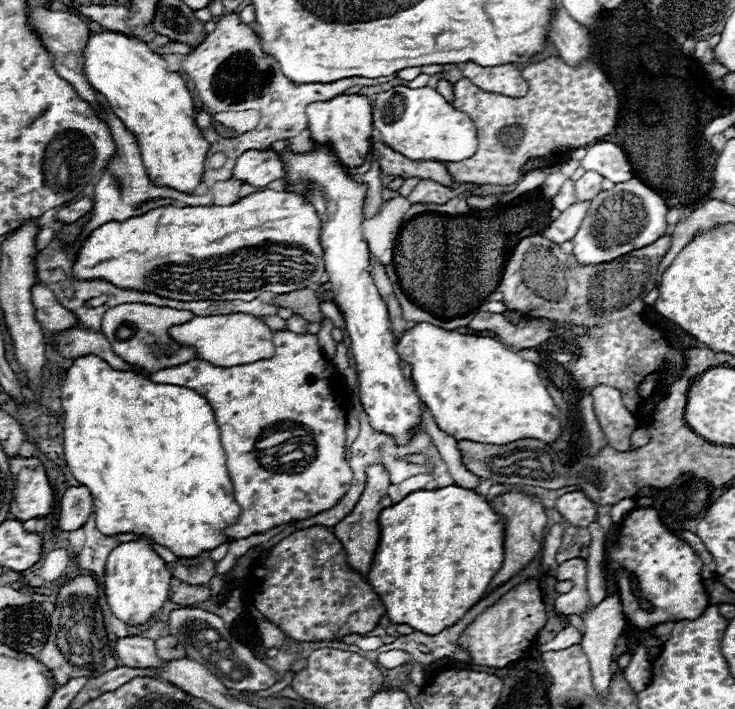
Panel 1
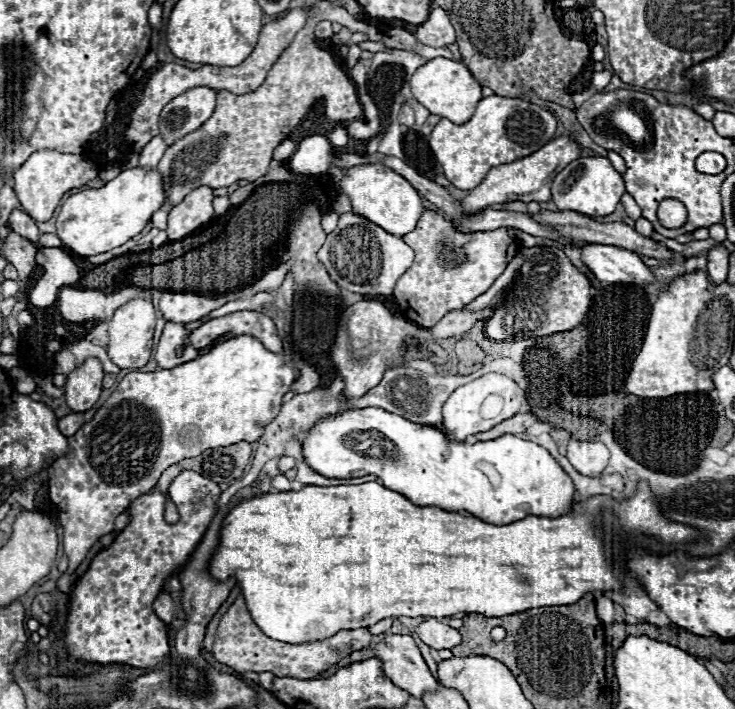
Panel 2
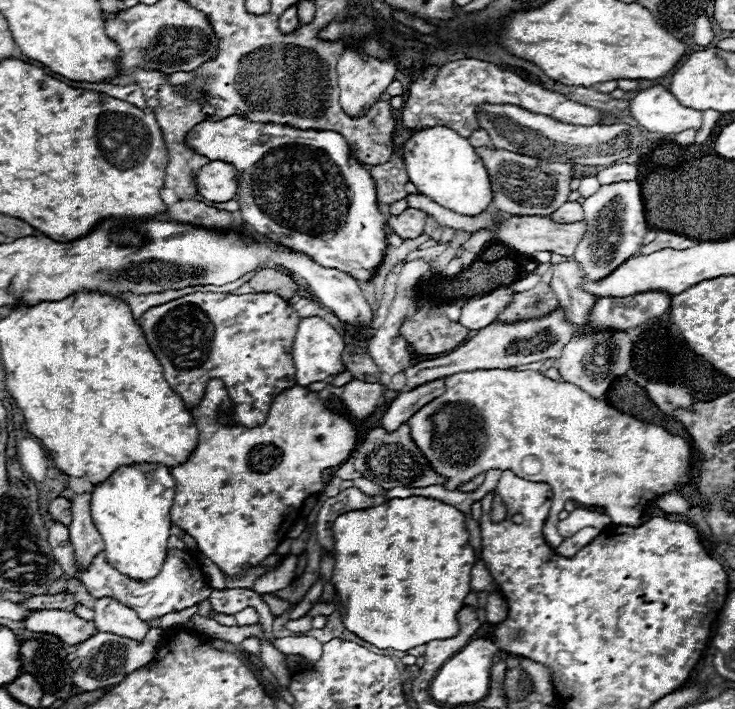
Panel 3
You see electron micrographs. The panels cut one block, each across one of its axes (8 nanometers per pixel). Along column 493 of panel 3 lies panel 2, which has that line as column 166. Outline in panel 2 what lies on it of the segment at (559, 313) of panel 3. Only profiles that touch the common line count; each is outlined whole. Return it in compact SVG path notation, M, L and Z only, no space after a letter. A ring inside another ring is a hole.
M168 322L164 326L160 344L154 352L154 358L160 368L174 368L178 364L184 364L186 360L194 360L198 356L198 350L188 342L188 332L184 324Z

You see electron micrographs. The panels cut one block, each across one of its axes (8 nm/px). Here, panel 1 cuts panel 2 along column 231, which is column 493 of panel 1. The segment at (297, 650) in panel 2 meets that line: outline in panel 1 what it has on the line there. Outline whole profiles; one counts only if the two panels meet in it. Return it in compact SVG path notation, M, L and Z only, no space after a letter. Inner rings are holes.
M528 580L514 590L510 590L506 596L502 596L492 608L488 608L484 614L480 614L472 626L466 628L460 642L470 650L472 664L490 666L490 668L502 668L514 660L520 660L528 654L528 648L534 642L534 636L546 626L546 606L542 600L542 592L538 582Z

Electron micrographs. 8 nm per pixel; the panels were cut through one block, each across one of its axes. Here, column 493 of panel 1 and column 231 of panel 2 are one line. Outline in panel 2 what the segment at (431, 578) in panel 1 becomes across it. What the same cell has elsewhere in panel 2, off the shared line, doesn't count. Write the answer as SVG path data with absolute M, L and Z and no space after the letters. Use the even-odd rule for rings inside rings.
M366 482L366 484L358 484L358 486L306 486L306 488L302 488L302 490L290 490L290 492L268 492L268 494L260 494L260 496L252 496L252 498L248 498L248 500L244 500L244 502L238 502L238 504L236 504L236 506L234 506L234 508L232 508L232 510L230 510L230 512L228 512L228 514L226 514L226 518L224 518L224 522L222 522L222 532L220 532L220 538L218 538L218 548L216 548L216 550L214 550L214 556L212 556L212 558L210 558L210 564L208 564L208 572L210 572L210 574L212 574L212 576L214 576L214 580L228 580L228 578L234 578L234 580L236 580L236 582L238 582L238 586L240 586L240 592L242 592L242 596L244 596L244 600L246 600L246 608L248 608L248 612L250 612L250 616L252 616L252 620L254 620L254 624L258 624L258 628L260 628L260 630L262 630L262 632L264 632L264 634L266 634L266 636L270 636L270 638L274 638L274 640L282 640L282 642L288 642L288 644L304 644L304 642L310 642L310 640L324 640L324 638L326 638L326 636L334 636L334 632L340 632L340 630L346 630L346 628L360 628L360 626L372 626L372 624L376 624L376 622L380 622L380 620L384 620L384 618L400 618L400 616L408 616L408 618L416 618L416 616L434 616L434 618L446 618L446 616L454 616L454 614L458 614L458 612L464 612L464 614L482 614L482 616L488 616L488 618L494 618L494 616L496 616L496 618L502 618L502 616L510 616L510 614L516 614L516 612L524 612L524 610L530 610L530 608L542 608L542 606L562 606L562 604L574 604L574 602L578 602L578 600L580 600L580 598L582 598L582 596L584 596L584 594L588 594L588 592L590 592L590 594L602 594L602 592L608 592L608 590L620 590L620 588L622 588L622 584L620 584L620 580L618 580L618 578L616 578L616 559L620 559L620 555L621 555L621 553L619 553L619 552L618 552L618 553L616 553L616 552L615 552L615 551L621 551L621 550L619 550L619 549L618 549L618 550L617 550L617 549L616 549L616 547L622 547L622 546L623 546L623 543L624 543L624 542L623 542L623 541L617 541L617 540L622 540L622 539L625 539L625 537L623 537L623 536L621 536L621 534L620 534L620 532L628 532L628 534L630 534L630 532L644 532L644 534L648 534L648 536L654 536L654 538L658 538L658 540L660 540L660 542L668 542L668 544L674 544L674 542L692 542L692 540L696 540L696 538L698 538L698 536L700 536L700 532L698 532L698 530L694 530L694 528L690 528L690 526L686 526L686 524L676 524L676 522L670 522L670 520L666 520L666 518L664 518L664 516L662 516L662 512L660 512L660 508L658 508L658 506L656 506L656 502L654 502L654 494L652 494L652 492L650 492L650 486L648 486L648 484L646 484L646 482L640 482L640 484L638 484L638 490L636 490L636 494L634 494L634 496L632 496L632 498L628 498L628 500L624 500L624 502L616 502L616 500L610 500L610 498L606 498L606 496L592 496L592 498L588 498L588 500L584 500L584 502L574 502L574 506L572 506L572 514L568 514L568 516L560 516L560 518L540 518L540 516L526 516L526 518L524 518L524 520L518 520L518 522L512 522L512 524L504 524L504 526L496 526L496 524L488 524L488 522L482 522L482 520L478 520L478 518L474 518L474 516L460 516L460 514L458 514L458 512L448 512L448 510L442 510L442 508L438 508L438 506L414 506L414 504L412 504L412 502L410 502L410 500L408 500L408 498L404 498L404 496L402 496L402 494L398 494L398 492L392 492L392 490L388 490L388 488L384 488L384 486L382 486L382 484L378 484L378 482ZM609 511L610 511L610 512L611 512L611 513L612 513L612 517L615 517L615 518L616 518L616 519L617 519L617 521L618 521L618 525L616 525L616 524L614 524L614 523L611 523L611 516L610 516L610 515L609 515L609 513L608 513L608 512L609 512Z

